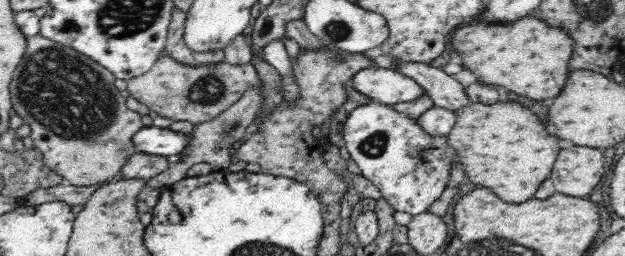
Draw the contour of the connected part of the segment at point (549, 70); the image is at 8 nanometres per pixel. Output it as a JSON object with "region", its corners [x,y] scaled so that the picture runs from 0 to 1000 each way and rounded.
{"region":[[[843,63],[816,94],[739,98],[720,141],[722,188],[738,223],[741,270],[750,273],[762,316],[798,332],[846,387],[888,379],[914,281],[909,250],[917,207],[917,156],[907,125],[885,109],[856,63]]]}

